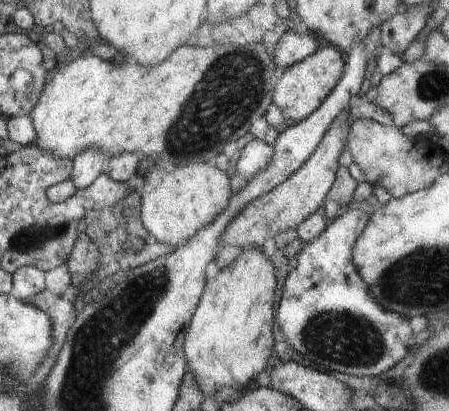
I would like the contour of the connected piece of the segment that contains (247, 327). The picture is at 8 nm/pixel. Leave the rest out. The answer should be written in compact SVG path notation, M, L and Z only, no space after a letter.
M240 249L240 257L234 263L222 265L215 278L208 279L207 289L200 297L195 317L187 334L188 367L194 373L196 383L200 385L202 395L212 395L220 389L229 394L230 389L246 387L260 371L264 371L274 345L274 303L276 303L276 273L274 263L270 261L263 249Z

